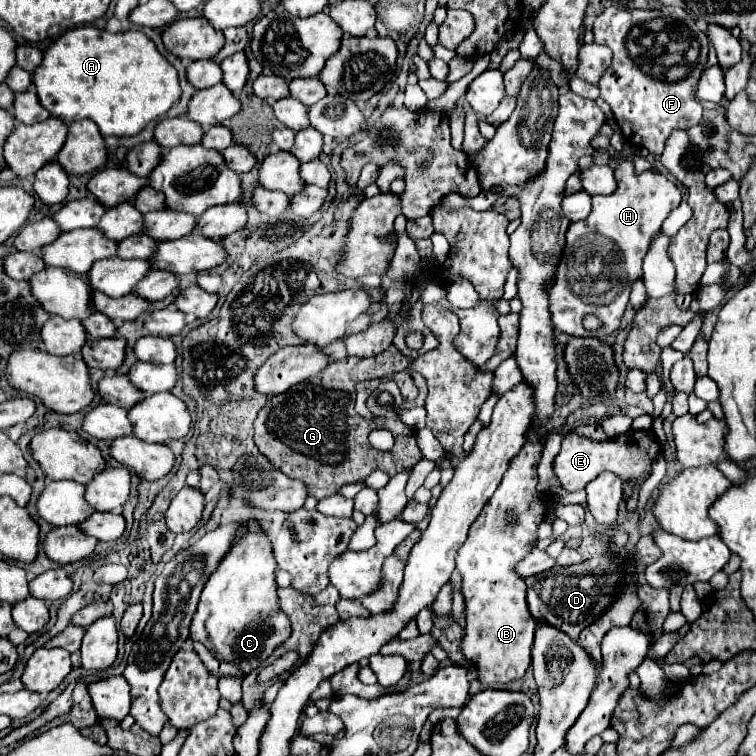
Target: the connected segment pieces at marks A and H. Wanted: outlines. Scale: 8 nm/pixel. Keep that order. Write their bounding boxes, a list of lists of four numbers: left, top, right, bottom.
[[33,25,181,137],[551,143,681,339]]

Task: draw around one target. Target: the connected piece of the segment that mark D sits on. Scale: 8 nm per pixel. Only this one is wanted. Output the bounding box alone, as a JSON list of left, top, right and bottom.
[525,553,623,641]

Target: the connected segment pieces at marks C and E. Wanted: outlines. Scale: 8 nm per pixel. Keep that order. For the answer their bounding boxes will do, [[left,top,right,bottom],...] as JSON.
[[191,521,291,675],[555,431,661,503]]

